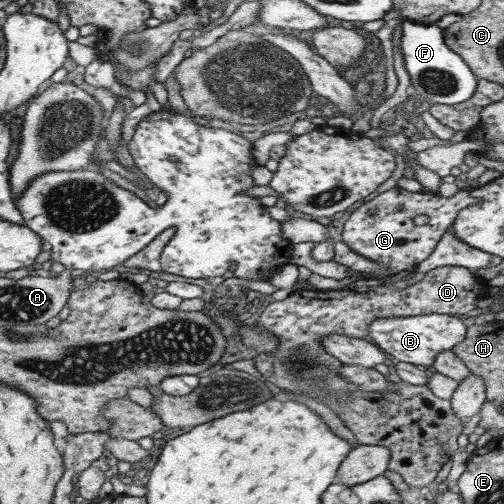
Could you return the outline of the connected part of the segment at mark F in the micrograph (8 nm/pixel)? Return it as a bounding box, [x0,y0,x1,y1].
[399,20,478,105]

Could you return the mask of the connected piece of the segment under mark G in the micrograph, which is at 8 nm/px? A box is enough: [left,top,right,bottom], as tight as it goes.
[339,186,481,273]

